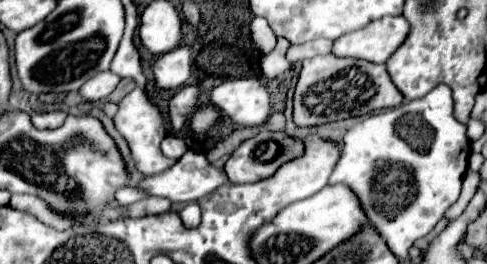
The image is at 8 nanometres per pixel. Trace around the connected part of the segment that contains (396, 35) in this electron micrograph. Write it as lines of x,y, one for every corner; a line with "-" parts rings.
385,16
373,20
357,32
349,32
335,40
333,54
361,58
375,64
385,64
389,56
407,40
409,22
403,16

